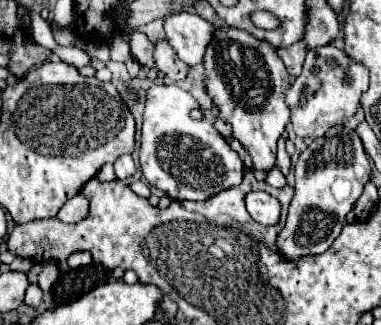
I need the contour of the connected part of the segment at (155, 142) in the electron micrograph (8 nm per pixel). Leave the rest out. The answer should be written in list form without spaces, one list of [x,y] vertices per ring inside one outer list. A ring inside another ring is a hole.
[[[176,84],[152,86],[148,90],[140,138],[140,166],[148,184],[156,186],[172,200],[206,200],[240,184],[244,174],[242,160],[212,126],[214,118],[190,118],[188,112],[196,106],[198,104],[192,94]]]

